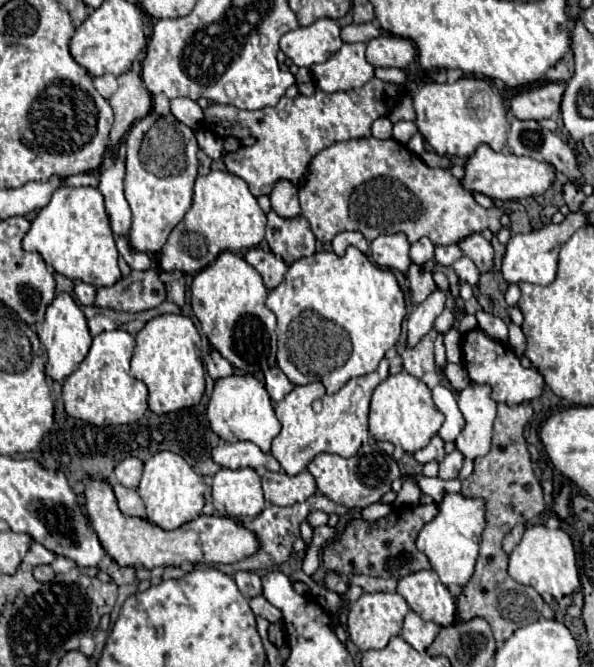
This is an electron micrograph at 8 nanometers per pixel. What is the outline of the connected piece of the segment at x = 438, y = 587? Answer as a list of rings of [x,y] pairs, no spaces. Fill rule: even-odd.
[[[420,570],[398,582],[398,594],[424,620],[448,626],[456,620],[456,600],[434,570]]]

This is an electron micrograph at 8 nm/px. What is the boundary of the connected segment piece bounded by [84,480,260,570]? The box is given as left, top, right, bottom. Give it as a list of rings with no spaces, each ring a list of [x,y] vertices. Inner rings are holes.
[[[86,480],[86,512],[98,538],[106,552],[120,564],[120,566],[180,566],[184,562],[202,562],[202,564],[234,564],[240,562],[256,550],[260,550],[260,542],[252,530],[242,526],[238,520],[230,516],[204,516],[200,514],[192,522],[176,528],[176,530],[162,530],[156,524],[144,518],[130,518],[124,516],[116,504],[114,492],[110,484],[104,480]]]

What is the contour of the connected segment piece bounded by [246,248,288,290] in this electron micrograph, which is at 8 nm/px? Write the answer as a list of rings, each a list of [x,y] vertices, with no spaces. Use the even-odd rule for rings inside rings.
[[[260,248],[248,250],[246,262],[258,270],[266,288],[270,288],[270,290],[276,288],[284,280],[284,274],[288,270],[288,266],[284,264],[282,258],[276,258],[272,252],[266,252],[266,250],[260,250]]]

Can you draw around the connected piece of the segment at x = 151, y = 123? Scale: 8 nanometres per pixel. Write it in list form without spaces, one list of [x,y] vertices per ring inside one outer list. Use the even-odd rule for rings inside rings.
[[[150,112],[146,118],[136,122],[136,126],[132,126],[132,130],[126,136],[126,178],[124,178],[124,192],[132,210],[132,226],[128,234],[128,242],[132,250],[146,252],[146,254],[160,252],[172,228],[190,210],[192,194],[194,194],[192,186],[198,174],[196,154],[198,154],[198,144],[194,132],[182,122],[178,122],[172,114],[160,116],[156,112]]]

